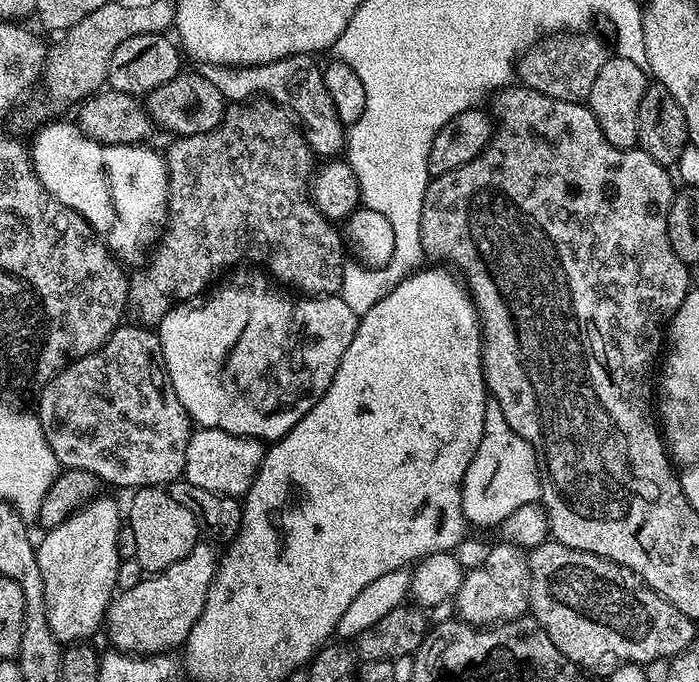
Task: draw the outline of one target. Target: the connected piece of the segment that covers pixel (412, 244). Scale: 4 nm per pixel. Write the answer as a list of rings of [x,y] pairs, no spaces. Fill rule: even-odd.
[[[386,212],[384,217],[391,223],[395,236],[391,246],[390,258],[383,266],[360,268],[356,264],[341,269],[339,295],[346,306],[354,311],[356,316],[365,316],[379,301],[382,300],[405,276],[411,275],[424,259],[421,246],[421,214],[418,212]]]

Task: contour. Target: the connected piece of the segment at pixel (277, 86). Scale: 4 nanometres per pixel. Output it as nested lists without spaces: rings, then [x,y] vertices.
[[[287,56],[269,64],[255,64],[245,68],[233,68],[227,64],[203,65],[202,74],[214,86],[220,84],[225,101],[247,102],[256,97],[264,97],[288,109],[289,113],[298,121],[304,139],[311,146],[317,157],[332,158],[345,147],[346,128],[336,113],[334,102],[330,98],[330,90],[326,90],[324,73],[312,65],[313,57]]]

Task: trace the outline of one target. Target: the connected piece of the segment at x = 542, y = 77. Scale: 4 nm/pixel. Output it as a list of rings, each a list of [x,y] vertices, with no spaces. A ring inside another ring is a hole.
[[[556,34],[545,48],[533,47],[518,60],[518,76],[526,88],[533,88],[544,96],[558,98],[575,104],[587,101],[586,90],[591,90],[592,34]]]

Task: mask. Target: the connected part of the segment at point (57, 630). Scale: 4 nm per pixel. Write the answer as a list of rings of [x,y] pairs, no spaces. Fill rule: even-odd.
[[[105,494],[97,495],[88,501],[70,518],[66,518],[58,526],[47,529],[43,533],[44,541],[39,541],[36,548],[36,561],[42,570],[44,583],[44,612],[50,622],[50,630],[61,645],[71,646],[77,642],[87,641],[96,631],[101,631],[105,623],[108,606],[117,591],[116,579],[120,576],[122,561],[118,554],[118,530],[122,527],[122,508]]]

